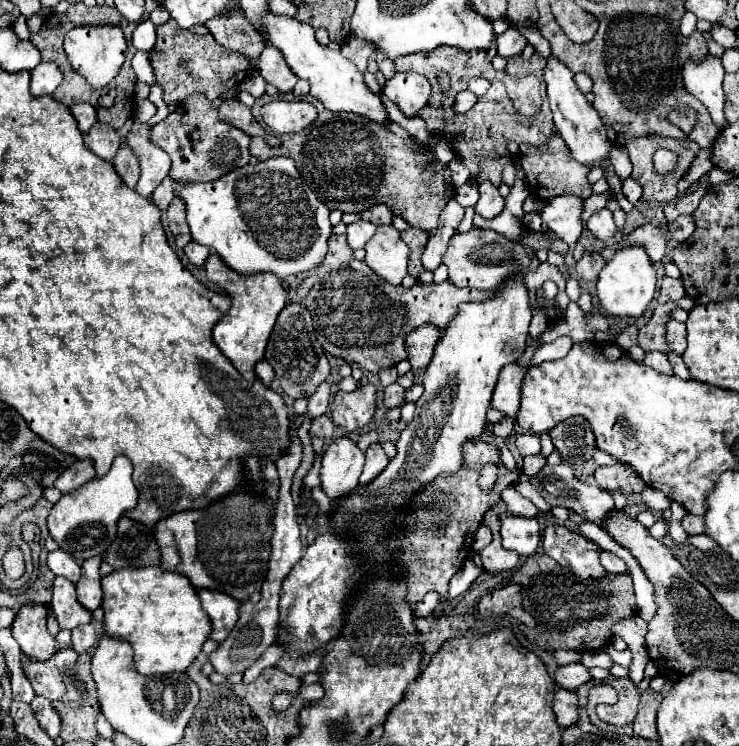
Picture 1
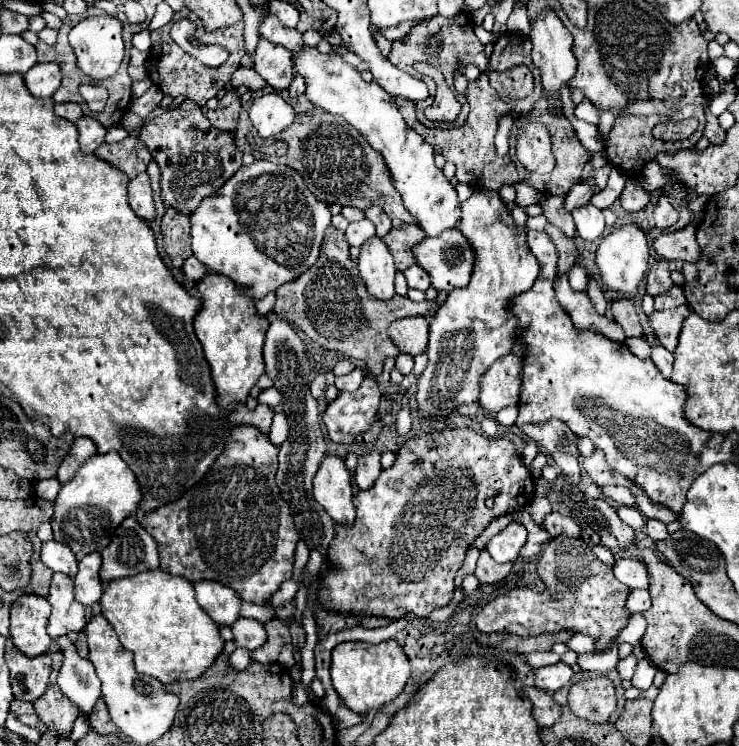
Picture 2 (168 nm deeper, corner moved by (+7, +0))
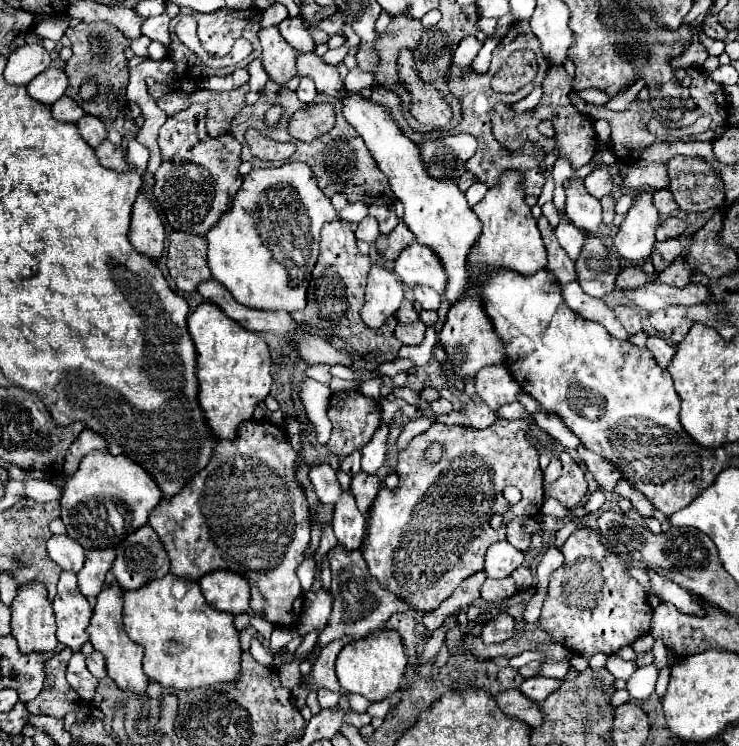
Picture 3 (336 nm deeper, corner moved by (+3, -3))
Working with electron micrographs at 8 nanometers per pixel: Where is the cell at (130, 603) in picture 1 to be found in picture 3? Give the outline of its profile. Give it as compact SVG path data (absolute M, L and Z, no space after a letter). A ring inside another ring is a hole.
M167 574L139 590L127 590L123 622L129 638L145 648L145 674L163 686L193 690L239 680L243 650L233 614L211 608L198 582Z

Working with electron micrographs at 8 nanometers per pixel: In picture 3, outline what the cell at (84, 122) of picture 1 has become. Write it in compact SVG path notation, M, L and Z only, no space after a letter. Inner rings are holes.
M69 96L59 98L51 106L51 112L53 112L53 118L55 120L61 120L61 122L77 122L85 114L83 108L73 98L69 98Z

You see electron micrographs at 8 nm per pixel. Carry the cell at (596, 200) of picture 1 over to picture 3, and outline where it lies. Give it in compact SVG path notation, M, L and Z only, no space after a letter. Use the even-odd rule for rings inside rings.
M635 164L629 168L625 176L625 186L633 190L643 190L643 188L653 188L653 190L663 190L669 186L669 172L665 164Z

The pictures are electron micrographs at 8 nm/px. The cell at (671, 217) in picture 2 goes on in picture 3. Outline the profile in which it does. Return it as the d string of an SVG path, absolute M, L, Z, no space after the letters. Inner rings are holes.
M667 218L659 228L657 228L657 240L669 240L669 238L677 238L685 232L685 222L681 218Z

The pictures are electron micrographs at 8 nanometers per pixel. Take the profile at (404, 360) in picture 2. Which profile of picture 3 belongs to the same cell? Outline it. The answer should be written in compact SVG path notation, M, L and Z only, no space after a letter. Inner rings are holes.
M431 326L431 328L427 328L425 338L423 338L421 344L417 344L417 346L401 346L399 358L411 358L417 366L423 366L423 364L429 362L429 358L431 358L435 340L437 340L437 336L435 336L435 326Z

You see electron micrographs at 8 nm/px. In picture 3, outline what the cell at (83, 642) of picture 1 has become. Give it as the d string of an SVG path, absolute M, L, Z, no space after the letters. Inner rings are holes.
M93 652L91 656L87 656L87 668L89 668L89 672L91 672L93 676L97 676L97 678L105 678L105 676L107 676L105 658L103 658L103 654L99 654L99 652Z

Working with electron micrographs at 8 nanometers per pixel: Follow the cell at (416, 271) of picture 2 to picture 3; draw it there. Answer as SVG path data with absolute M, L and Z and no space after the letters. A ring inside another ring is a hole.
M417 286L413 290L413 294L423 310L437 310L441 306L441 294L437 294L435 290L427 290L425 286Z

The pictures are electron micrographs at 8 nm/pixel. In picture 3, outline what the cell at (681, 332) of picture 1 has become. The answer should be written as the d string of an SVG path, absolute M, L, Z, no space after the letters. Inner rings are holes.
M685 306L653 312L649 320L653 328L657 328L665 338L673 340L673 344L677 344L689 332L689 326L693 324L689 318L685 318Z

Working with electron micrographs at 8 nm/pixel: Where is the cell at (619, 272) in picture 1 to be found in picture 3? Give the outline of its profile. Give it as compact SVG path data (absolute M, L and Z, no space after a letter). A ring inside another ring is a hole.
M639 190L615 236L615 252L627 260L647 260L655 244L657 220L659 212L653 204L653 192Z

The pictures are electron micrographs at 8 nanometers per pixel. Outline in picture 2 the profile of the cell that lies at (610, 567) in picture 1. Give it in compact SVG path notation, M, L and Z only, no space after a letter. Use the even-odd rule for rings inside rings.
M619 559L613 567L613 573L621 583L625 583L631 589L635 589L635 587L647 589L647 583L649 583L647 569L637 559Z

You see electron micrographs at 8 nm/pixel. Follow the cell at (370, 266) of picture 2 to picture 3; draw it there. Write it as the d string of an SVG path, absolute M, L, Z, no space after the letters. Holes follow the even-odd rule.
M373 264L367 278L365 304L359 310L361 320L369 328L381 328L385 320L397 312L403 298L403 284L395 278L395 274Z

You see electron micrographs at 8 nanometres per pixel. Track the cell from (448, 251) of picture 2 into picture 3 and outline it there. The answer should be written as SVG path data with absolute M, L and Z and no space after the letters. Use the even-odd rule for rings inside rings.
M411 244L407 246L399 258L393 262L393 272L407 284L407 286L429 286L443 292L443 286L447 284L447 276L443 274L443 266L439 266L439 260L427 246Z

